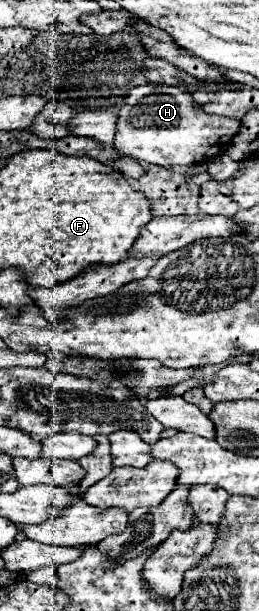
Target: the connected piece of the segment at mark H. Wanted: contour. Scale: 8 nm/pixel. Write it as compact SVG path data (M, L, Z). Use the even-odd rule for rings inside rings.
M144 84L132 88L124 106L120 108L112 148L122 156L130 156L140 162L144 160L162 168L190 166L222 154L224 146L238 134L238 130L238 120L204 114L202 110L194 108L192 94L182 92L178 86Z

